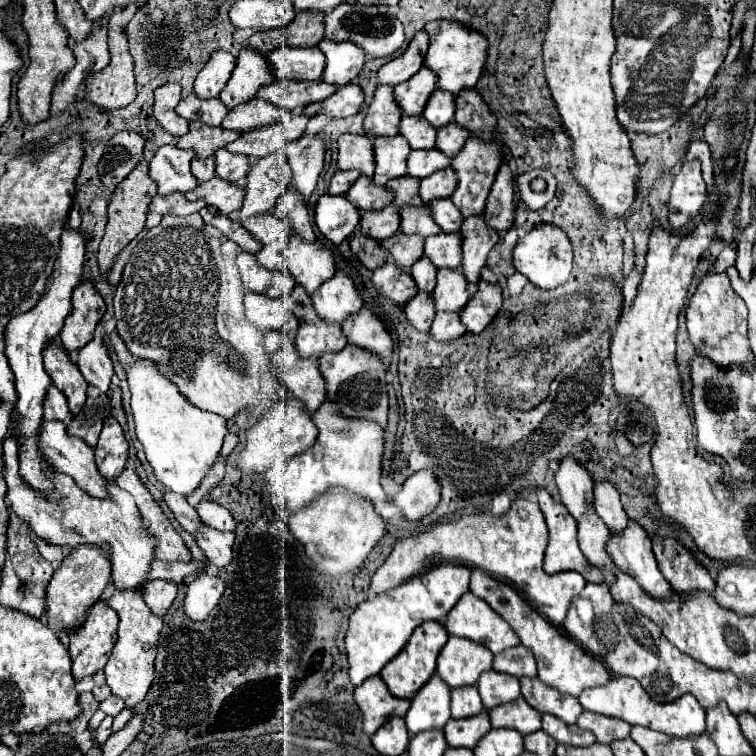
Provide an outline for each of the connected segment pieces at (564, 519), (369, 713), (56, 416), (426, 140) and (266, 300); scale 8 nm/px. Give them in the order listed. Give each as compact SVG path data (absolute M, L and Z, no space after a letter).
M536 489L536 495L538 495L538 503L540 503L540 509L542 509L544 517L546 517L546 525L548 525L548 531L550 531L550 541L548 541L546 557L544 557L544 571L546 573L560 573L560 571L572 569L572 571L578 571L586 581L592 581L592 583L606 581L606 583L612 583L614 581L612 569L592 565L584 557L584 553L580 551L578 539L576 539L576 519L566 511L566 507L562 503L556 503L546 489Z
M374 675L366 679L366 683L358 685L354 689L354 699L364 715L364 731L368 735L374 735L390 715L406 715L410 707L410 699L398 699L394 697L388 689L386 683L382 681L380 675Z
M50 387L50 395L46 395L46 421L68 421L70 417L72 413L66 395L56 387Z
M404 115L400 133L408 139L412 149L432 149L436 145L436 129L426 123L424 115Z
M248 291L244 297L246 305L246 317L262 331L278 329L290 335L290 339L296 337L298 331L298 319L286 305L286 297L272 299L262 293L252 293Z

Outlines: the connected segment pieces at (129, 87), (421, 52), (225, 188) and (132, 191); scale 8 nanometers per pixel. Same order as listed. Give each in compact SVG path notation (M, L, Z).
M114 25L108 29L112 61L96 73L86 75L86 99L100 109L118 109L134 101L134 61L128 53L128 35L124 27Z
M422 29L414 35L408 49L400 57L396 57L380 67L378 83L380 85L398 85L402 81L408 81L414 73L418 73L422 69L424 57L426 57L426 47L428 47L428 35Z
M214 177L214 179L206 181L206 183L196 185L192 191L188 191L186 199L192 199L192 201L204 199L208 205L218 207L224 215L230 215L232 211L242 207L244 195L246 195L244 187L228 183L228 181L220 179L220 177Z
M140 161L132 169L132 173L112 193L112 201L108 205L108 225L106 225L106 233L104 233L104 239L100 243L100 251L98 251L98 263L100 263L102 273L110 273L114 257L144 229L146 215L148 215L148 205L152 203L152 199L156 195L158 195L158 187L148 177L148 163Z

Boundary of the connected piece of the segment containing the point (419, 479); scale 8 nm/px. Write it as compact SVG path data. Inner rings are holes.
M416 471L404 481L404 489L398 495L394 495L394 505L398 505L404 511L404 517L412 523L428 515L438 505L438 501L440 501L440 483L432 471Z

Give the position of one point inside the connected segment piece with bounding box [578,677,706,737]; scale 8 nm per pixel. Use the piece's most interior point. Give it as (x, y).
(623, 697)

